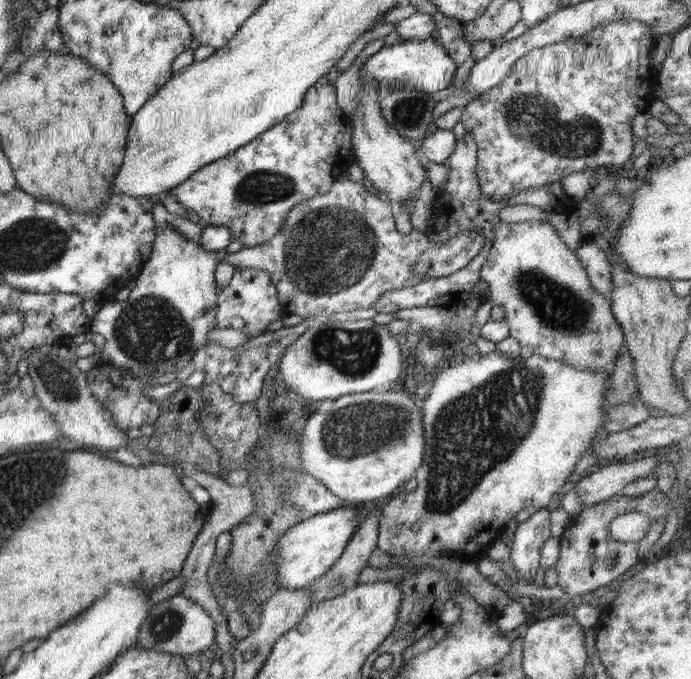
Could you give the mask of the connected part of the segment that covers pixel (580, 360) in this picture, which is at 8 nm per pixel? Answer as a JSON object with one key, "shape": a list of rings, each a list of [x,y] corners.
{"shape":[[[500,220],[492,224],[491,231],[490,252],[486,263],[480,268],[480,276],[489,288],[485,300],[504,308],[512,338],[518,340],[522,347],[531,346],[537,355],[570,363],[577,369],[600,371],[611,378],[613,364],[624,351],[624,331],[611,311],[606,295],[591,286],[584,265],[558,235],[554,225],[549,220]]]}

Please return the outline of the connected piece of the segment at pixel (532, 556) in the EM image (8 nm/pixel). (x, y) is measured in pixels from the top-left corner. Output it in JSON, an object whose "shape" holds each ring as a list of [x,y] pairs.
{"shape":[[[539,509],[530,518],[521,522],[514,532],[514,540],[510,546],[511,564],[520,572],[519,581],[528,582],[526,578],[534,578],[536,570],[540,570],[540,549],[550,539],[550,509]]]}

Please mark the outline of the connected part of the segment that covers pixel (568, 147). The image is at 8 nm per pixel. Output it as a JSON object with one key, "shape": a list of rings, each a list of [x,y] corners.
{"shape":[[[622,19],[610,24],[592,29],[582,37],[568,38],[554,44],[548,44],[540,48],[534,48],[523,58],[514,63],[508,78],[505,78],[494,88],[479,95],[478,99],[471,100],[463,106],[461,122],[468,134],[477,144],[477,165],[475,171],[479,178],[481,191],[494,200],[500,200],[513,192],[527,189],[528,187],[544,186],[548,183],[561,181],[562,178],[573,172],[595,170],[601,166],[622,166],[626,160],[630,160],[633,151],[634,134],[632,132],[632,120],[638,112],[647,111],[653,100],[652,88],[655,84],[655,75],[652,73],[652,50],[654,38],[650,35],[646,24],[634,19]]]}

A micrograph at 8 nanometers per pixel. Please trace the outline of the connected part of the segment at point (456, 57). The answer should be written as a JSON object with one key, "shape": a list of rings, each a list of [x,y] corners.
{"shape":[[[439,11],[434,14],[433,18],[438,34],[440,34],[439,42],[452,61],[460,67],[464,61],[470,58],[472,52],[472,44],[468,44],[464,37],[466,24]]]}

